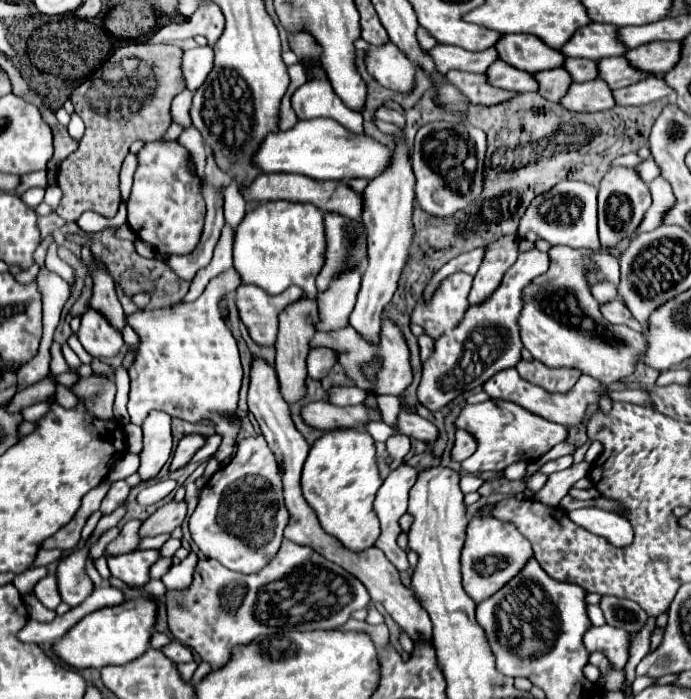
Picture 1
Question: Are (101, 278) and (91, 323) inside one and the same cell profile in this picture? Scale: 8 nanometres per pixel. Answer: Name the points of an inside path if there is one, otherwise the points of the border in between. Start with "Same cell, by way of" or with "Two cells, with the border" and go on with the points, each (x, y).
Two cells, with the border (91, 308), (96, 310), (97, 314), (102, 314), (105, 322), (108, 322), (109, 326), (113, 327), (113, 330), (122, 334)

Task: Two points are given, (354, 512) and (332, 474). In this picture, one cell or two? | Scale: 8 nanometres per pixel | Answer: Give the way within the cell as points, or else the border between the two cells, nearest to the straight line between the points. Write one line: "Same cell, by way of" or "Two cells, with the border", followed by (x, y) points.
Same cell, by way of (353, 503), (338, 496), (324, 478)

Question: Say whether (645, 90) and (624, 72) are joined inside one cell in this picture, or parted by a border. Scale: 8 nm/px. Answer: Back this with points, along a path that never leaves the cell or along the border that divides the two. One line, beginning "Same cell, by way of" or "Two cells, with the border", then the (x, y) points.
Two cells, with the border (613, 90), (623, 89), (624, 87), (632, 86), (634, 83), (643, 81), (644, 79), (663, 79)

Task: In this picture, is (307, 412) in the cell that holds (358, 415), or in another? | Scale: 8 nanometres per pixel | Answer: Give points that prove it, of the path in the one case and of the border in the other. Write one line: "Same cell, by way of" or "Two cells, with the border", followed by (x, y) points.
Same cell, by way of (332, 414)

